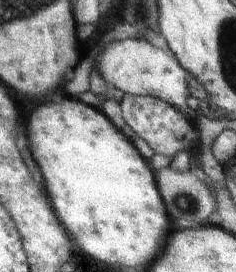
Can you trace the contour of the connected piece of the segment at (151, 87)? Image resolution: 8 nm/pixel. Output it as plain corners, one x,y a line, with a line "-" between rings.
147,38
112,41
101,51
95,69
107,79
111,87
125,94
163,98
177,106
191,119
192,123
196,124
200,111
194,111
189,107
189,97
192,95
190,83
195,75
183,67
171,47
167,51
157,47

